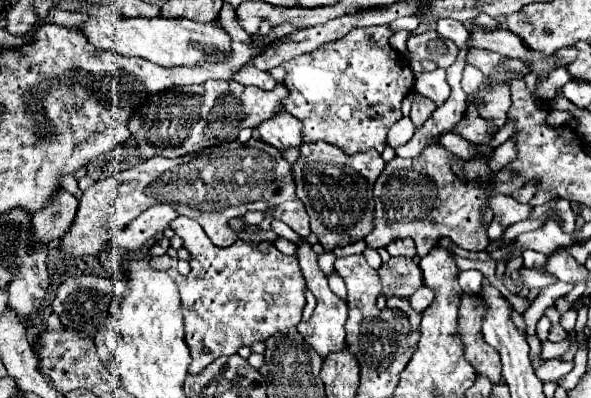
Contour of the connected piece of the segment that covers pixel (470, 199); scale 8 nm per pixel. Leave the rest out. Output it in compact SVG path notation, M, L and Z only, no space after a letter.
M432 144L416 160L402 160L396 156L394 160L390 160L384 166L380 178L374 184L374 192L376 192L376 196L374 196L374 204L376 204L374 206L374 228L364 238L368 248L378 250L378 248L384 248L390 240L404 238L404 236L414 240L418 256L426 256L430 252L430 248L436 244L436 240L442 236L448 236L458 248L468 250L468 252L484 252L490 246L490 238L486 234L486 228L480 222L480 208L482 208L482 204L488 204L488 198L486 198L484 190L480 188L482 180L488 176L488 160L474 158L470 162L464 162L464 168L472 180L470 184L464 186L458 180L450 182L450 176L452 176L450 164L448 164L450 156L452 156L450 150L442 148L440 144Z

